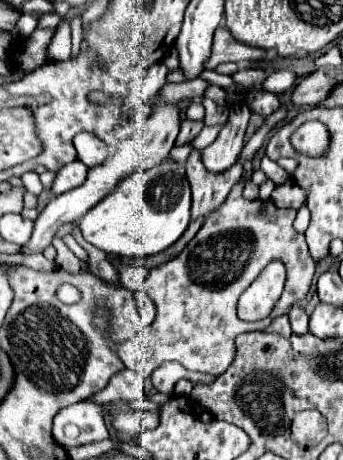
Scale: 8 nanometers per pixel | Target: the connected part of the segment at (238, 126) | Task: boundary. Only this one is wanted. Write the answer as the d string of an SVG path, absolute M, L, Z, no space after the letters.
M232 103L226 127L218 133L216 141L202 151L202 161L208 171L220 173L234 165L244 147L244 133L250 121L250 109L246 103Z

